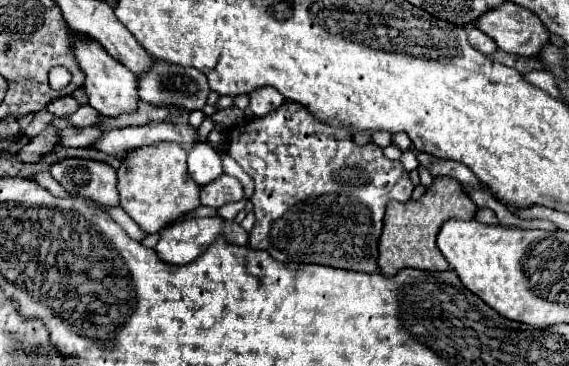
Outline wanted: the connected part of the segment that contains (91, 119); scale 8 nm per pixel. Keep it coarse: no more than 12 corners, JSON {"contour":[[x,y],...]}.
{"contour":[[81,106],[67,117],[71,125],[90,127],[98,123],[98,112]]}

